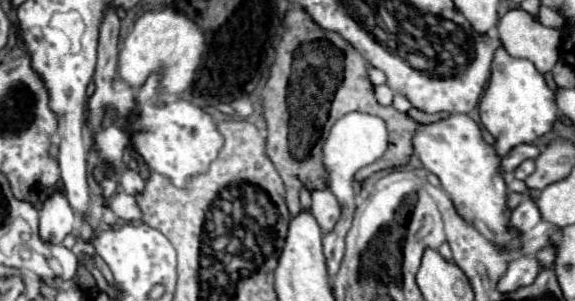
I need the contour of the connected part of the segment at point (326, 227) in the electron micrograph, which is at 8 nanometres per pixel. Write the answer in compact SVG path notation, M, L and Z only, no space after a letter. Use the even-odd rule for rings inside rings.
M323 188L323 190L315 190L313 192L313 202L311 202L311 212L313 216L317 218L319 226L323 232L329 232L335 222L339 220L339 202L337 198L331 194L329 188Z

